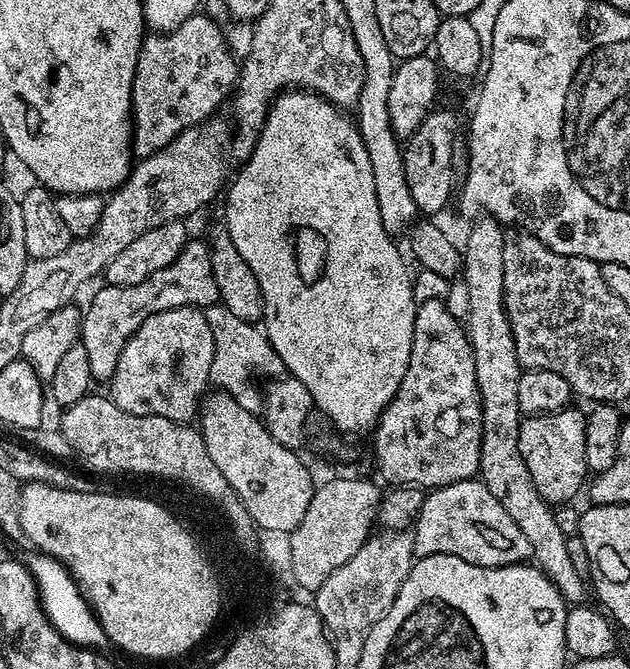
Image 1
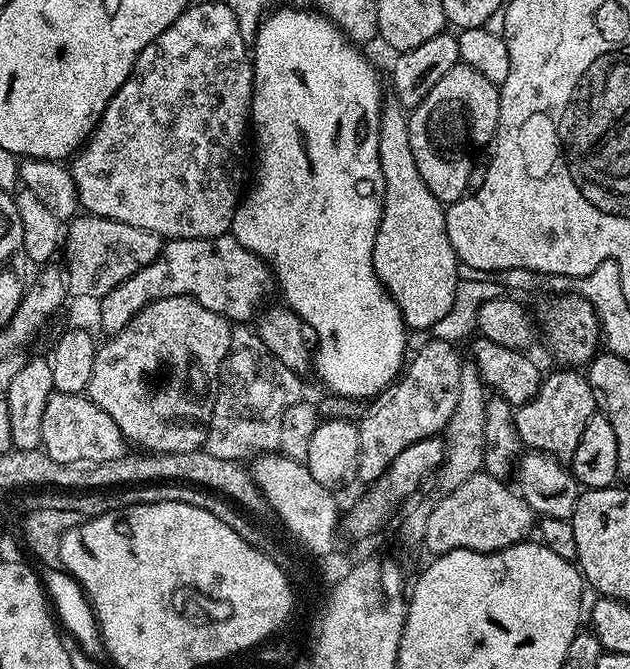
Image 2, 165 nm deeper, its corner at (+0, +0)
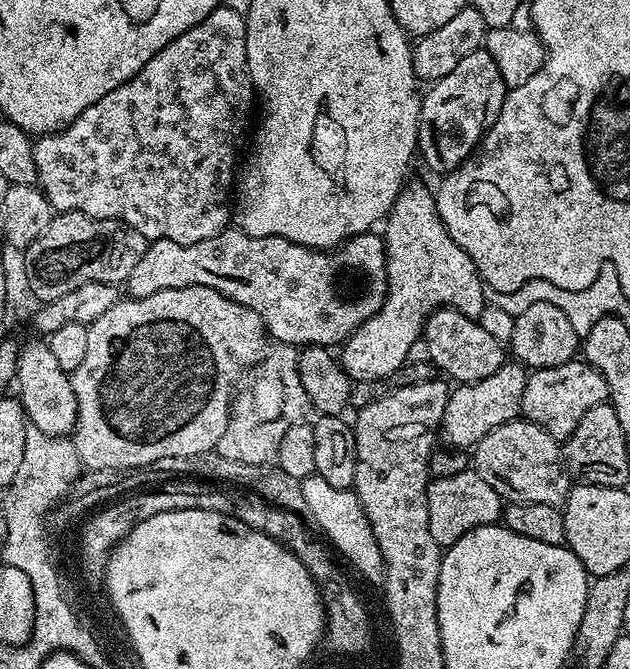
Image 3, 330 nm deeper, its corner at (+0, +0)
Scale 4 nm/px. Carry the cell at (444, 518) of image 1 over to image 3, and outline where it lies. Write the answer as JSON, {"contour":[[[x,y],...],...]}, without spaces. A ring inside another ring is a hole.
{"contour":[[[475,470],[456,472],[453,476],[440,476],[428,486],[428,513],[430,514],[430,534],[441,549],[449,548],[462,534],[478,526],[497,523],[506,507],[505,501]]]}

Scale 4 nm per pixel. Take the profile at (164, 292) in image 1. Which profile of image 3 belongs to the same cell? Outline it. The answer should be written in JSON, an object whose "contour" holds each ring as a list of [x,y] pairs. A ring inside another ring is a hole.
{"contour":[[[225,230],[197,244],[154,240],[149,243],[146,254],[142,254],[138,266],[130,270],[126,281],[127,295],[133,300],[158,294],[158,290],[195,284],[218,290],[226,298],[254,310],[273,341],[293,346],[340,346],[384,305],[388,290],[384,237],[375,231],[364,232],[344,241],[335,250],[316,251],[286,238],[248,236],[239,230]]]}

